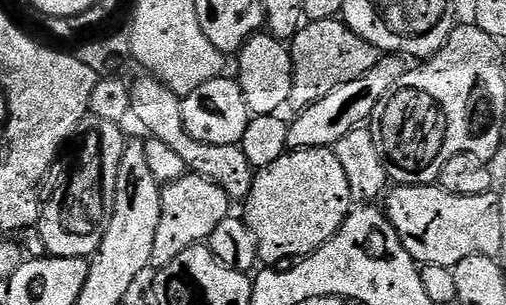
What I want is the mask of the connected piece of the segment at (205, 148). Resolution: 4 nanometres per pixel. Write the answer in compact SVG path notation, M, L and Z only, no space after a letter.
M141 76L136 83L132 83L131 89L133 95L131 96L131 114L135 119L138 118L143 125L150 131L148 132L152 137L163 140L163 144L169 145L173 151L179 152L179 157L183 159L186 171L203 176L207 180L211 180L215 184L219 184L219 188L223 188L223 192L227 192L227 196L231 200L244 200L251 192L253 184L253 176L255 167L249 163L245 153L241 151L240 146L232 146L231 144L203 144L196 142L191 136L191 132L185 130L183 124L183 108L181 107L182 95L177 94L165 82L152 76Z

